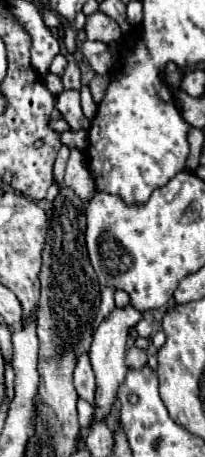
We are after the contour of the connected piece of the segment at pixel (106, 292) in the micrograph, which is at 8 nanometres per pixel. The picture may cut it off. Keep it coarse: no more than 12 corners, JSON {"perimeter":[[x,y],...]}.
{"perimeter":[[114,287],[102,289],[100,311],[94,319],[96,327],[114,309]]}

